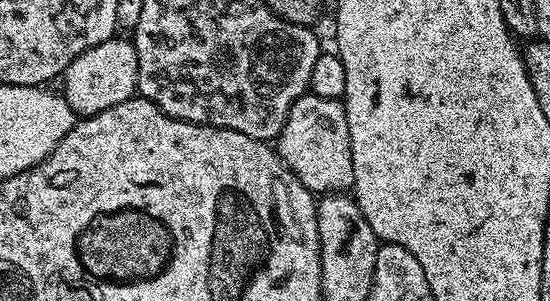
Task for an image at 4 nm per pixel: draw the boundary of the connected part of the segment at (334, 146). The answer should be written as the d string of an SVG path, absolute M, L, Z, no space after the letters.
M304 95L296 98L276 141L278 157L296 178L315 194L346 192L354 187L352 142L348 134L346 105L342 100Z

